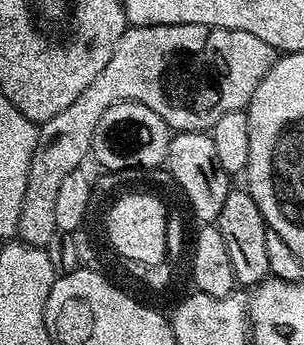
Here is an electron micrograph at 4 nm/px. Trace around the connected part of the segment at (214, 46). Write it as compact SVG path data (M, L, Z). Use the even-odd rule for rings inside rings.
M162 24L161 26L129 26L121 34L121 38L117 42L117 46L113 46L113 58L109 58L105 70L101 70L101 74L97 74L97 78L93 78L93 82L89 82L89 86L85 86L85 90L81 90L81 94L77 94L77 99L69 106L65 106L65 110L61 110L61 114L53 114L53 118L49 118L39 128L39 137L37 138L37 150L33 150L33 162L29 162L28 185L25 186L24 201L21 204L21 214L18 229L18 239L22 243L33 246L34 248L46 248L48 242L59 232L56 217L57 194L61 187L61 182L65 178L65 174L80 171L83 159L92 155L91 143L93 142L93 134L97 130L97 122L101 122L101 118L105 114L105 110L109 110L114 104L124 104L127 100L137 102L141 106L149 106L149 110L153 110L153 114L160 116L166 122L167 127L172 133L176 132L207 132L218 120L225 114L233 114L241 112L250 104L253 94L257 90L257 86L263 84L263 79L269 74L269 70L274 66L277 59L277 53L273 46L269 46L269 42L261 42L261 38L256 38L254 34L245 34L245 30L229 30L228 28L214 28L213 26L201 26L200 24Z

